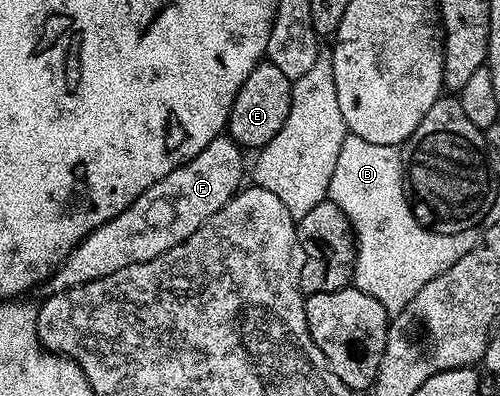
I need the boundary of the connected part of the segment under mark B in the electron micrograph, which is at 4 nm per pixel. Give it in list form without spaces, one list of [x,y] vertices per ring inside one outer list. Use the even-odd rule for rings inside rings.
[[[351,133],[347,134],[344,145],[340,145],[328,199],[348,216],[354,228],[353,286],[368,293],[368,297],[376,297],[390,317],[399,315],[428,281],[452,269],[464,253],[482,240],[481,226],[451,235],[442,235],[429,226],[421,227],[404,186],[401,150],[394,145],[372,144]]]

